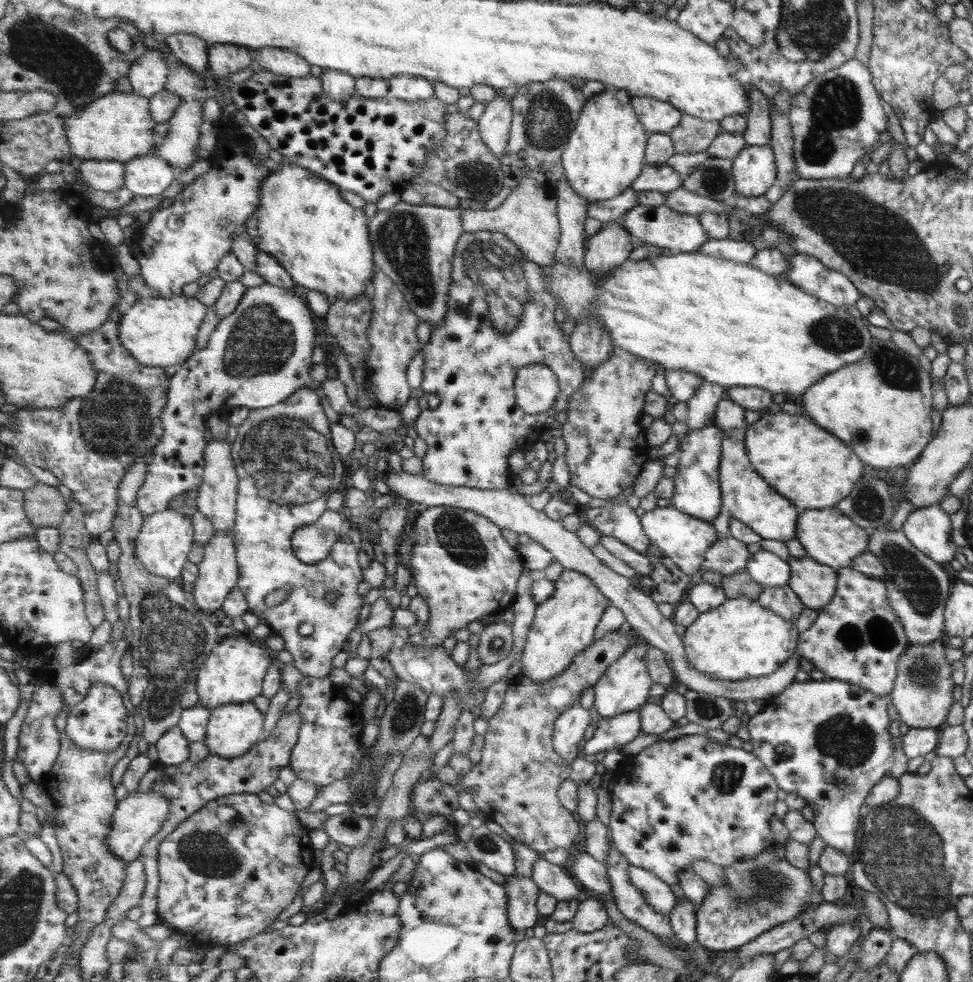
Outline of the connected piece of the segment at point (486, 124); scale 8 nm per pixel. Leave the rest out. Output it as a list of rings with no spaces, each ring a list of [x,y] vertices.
[[[498,95],[493,102],[486,105],[479,119],[482,139],[500,159],[509,148],[513,115],[510,100]]]

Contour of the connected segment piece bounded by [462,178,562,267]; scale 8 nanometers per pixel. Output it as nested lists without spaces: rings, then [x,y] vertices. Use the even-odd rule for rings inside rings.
[[[523,178],[519,186],[512,191],[501,206],[493,210],[487,208],[482,210],[465,209],[462,210],[462,217],[467,233],[480,230],[504,232],[516,242],[527,258],[539,263],[542,267],[552,264],[562,237],[558,201],[555,196],[547,192],[545,187],[536,184],[533,178]]]

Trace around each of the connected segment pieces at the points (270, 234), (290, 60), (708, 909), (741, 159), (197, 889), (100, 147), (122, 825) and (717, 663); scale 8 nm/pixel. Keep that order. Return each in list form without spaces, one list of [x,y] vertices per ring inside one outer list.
[[[285,161],[261,185],[260,209],[249,217],[247,238],[258,248],[272,254],[292,274],[296,284],[306,289],[324,292],[331,300],[354,299],[359,295],[370,295],[374,272],[378,270],[374,261],[374,250],[370,238],[370,224],[363,208],[355,208],[341,196],[336,184],[307,170]]]
[[[267,46],[267,48],[251,51],[250,54],[262,69],[274,74],[293,78],[305,78],[311,74],[312,65],[303,56],[290,50]]]
[[[772,848],[760,850],[751,858],[732,862],[722,868],[726,883],[721,886],[710,886],[707,894],[695,907],[696,941],[707,950],[731,950],[753,941],[762,932],[787,922],[806,908],[812,892],[812,882],[806,870],[791,866],[784,857],[778,859],[772,853]]]
[[[745,145],[732,158],[730,171],[733,188],[744,197],[761,196],[773,185],[775,162],[767,146]]]
[[[231,794],[206,803],[160,844],[161,923],[201,946],[234,946],[257,936],[295,900],[305,876],[317,864],[317,848],[308,831],[298,817],[298,810],[283,810],[274,803],[263,802],[255,794]]]
[[[117,91],[99,98],[97,102],[85,106],[66,120],[66,129],[72,154],[82,159],[116,160],[123,164],[140,156],[151,155],[155,146],[154,115],[151,114],[151,99],[136,93],[118,93]]]
[[[149,790],[146,794],[143,792],[130,794],[125,800],[118,802],[113,828],[108,834],[108,845],[123,862],[130,863],[131,860],[140,859],[144,846],[161,830],[170,812],[171,801],[157,791]]]
[[[743,597],[726,598],[715,608],[698,613],[693,624],[686,629],[683,636],[683,646],[687,652],[687,662],[695,670],[708,677],[744,681],[747,678],[767,676],[783,665],[795,653],[798,633],[794,623],[787,622],[784,618],[762,607],[756,600]]]

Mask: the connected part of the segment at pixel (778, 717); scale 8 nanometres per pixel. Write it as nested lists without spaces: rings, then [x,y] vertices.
[[[835,680],[791,681],[771,702],[752,714],[746,726],[753,754],[773,775],[776,786],[786,794],[796,794],[813,811],[812,825],[816,835],[827,846],[840,850],[848,860],[853,860],[861,817],[859,806],[869,790],[883,775],[888,774],[893,762],[893,740],[887,728],[886,697],[859,689],[853,684]]]

